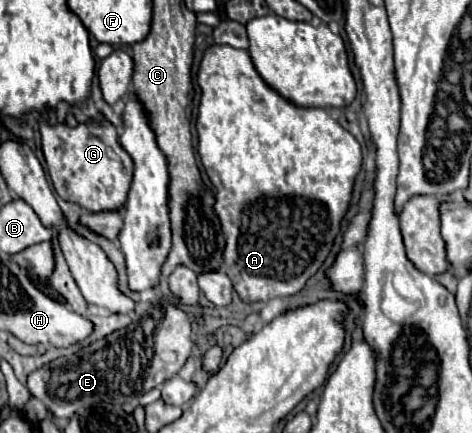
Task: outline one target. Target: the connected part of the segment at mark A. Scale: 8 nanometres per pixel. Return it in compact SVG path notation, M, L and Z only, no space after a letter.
M211 45L201 59L201 65L197 71L197 85L201 89L199 113L197 113L197 123L195 123L198 135L197 154L209 179L217 187L215 211L221 219L221 227L223 227L225 239L227 239L223 271L229 275L233 289L237 291L237 295L243 301L269 301L275 297L295 295L303 289L305 281L311 275L315 275L317 269L323 265L325 257L331 251L333 239L339 233L339 223L341 223L341 219L349 207L349 201L351 201L355 175L361 169L361 145L347 129L343 129L333 117L329 117L329 113L323 107L299 107L295 103L291 103L289 99L285 99L283 95L279 95L273 87L269 87L263 81L263 77L257 73L247 49L233 49L229 45Z

